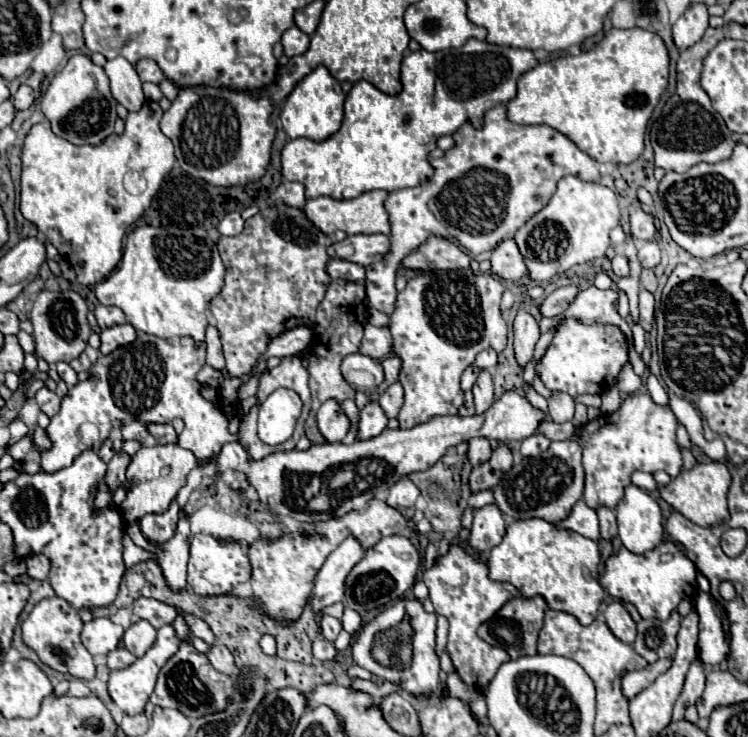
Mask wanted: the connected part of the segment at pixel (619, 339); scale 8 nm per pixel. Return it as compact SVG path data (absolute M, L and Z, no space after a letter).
M566 319L554 333L546 355L536 363L536 373L550 391L564 391L570 397L578 397L608 391L626 363L626 339L616 325L582 325L574 319Z

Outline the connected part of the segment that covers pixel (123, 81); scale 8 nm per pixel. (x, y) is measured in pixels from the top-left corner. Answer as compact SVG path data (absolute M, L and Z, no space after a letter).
M116 57L104 65L104 71L110 79L110 91L114 99L128 111L140 111L146 97L134 65L130 65L124 57Z

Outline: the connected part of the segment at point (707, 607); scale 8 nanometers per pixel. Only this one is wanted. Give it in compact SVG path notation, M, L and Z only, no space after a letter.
M698 593L694 599L696 611L700 615L700 637L698 637L698 651L700 651L700 661L704 661L708 667L718 667L722 659L728 655L728 641L726 633L722 629L720 617L714 615L716 601L708 599L712 597L710 593Z

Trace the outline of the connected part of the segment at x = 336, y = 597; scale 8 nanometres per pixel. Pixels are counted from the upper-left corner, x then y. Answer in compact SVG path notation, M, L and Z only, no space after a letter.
M346 537L326 559L314 581L312 607L320 613L322 607L334 605L344 599L344 581L352 567L364 557L366 549L356 537Z

